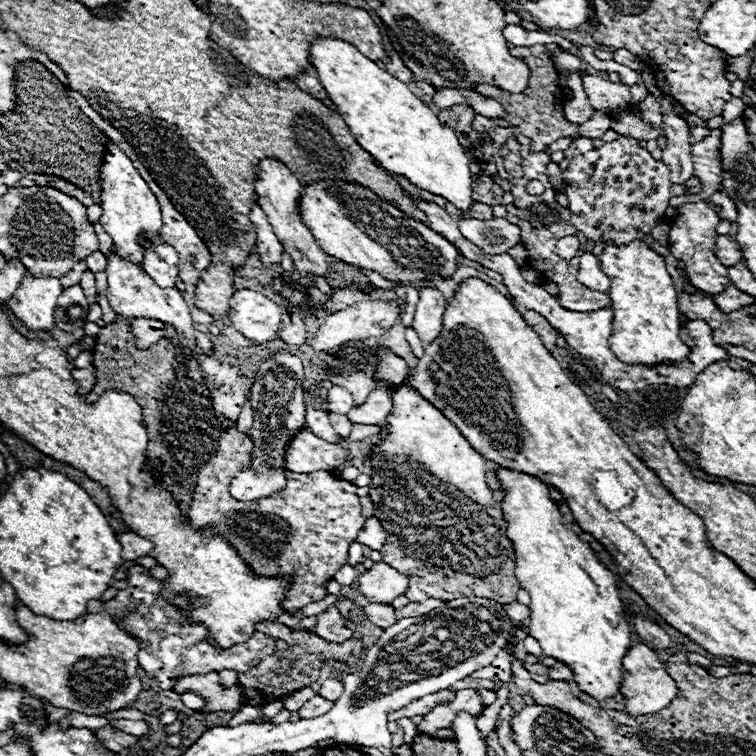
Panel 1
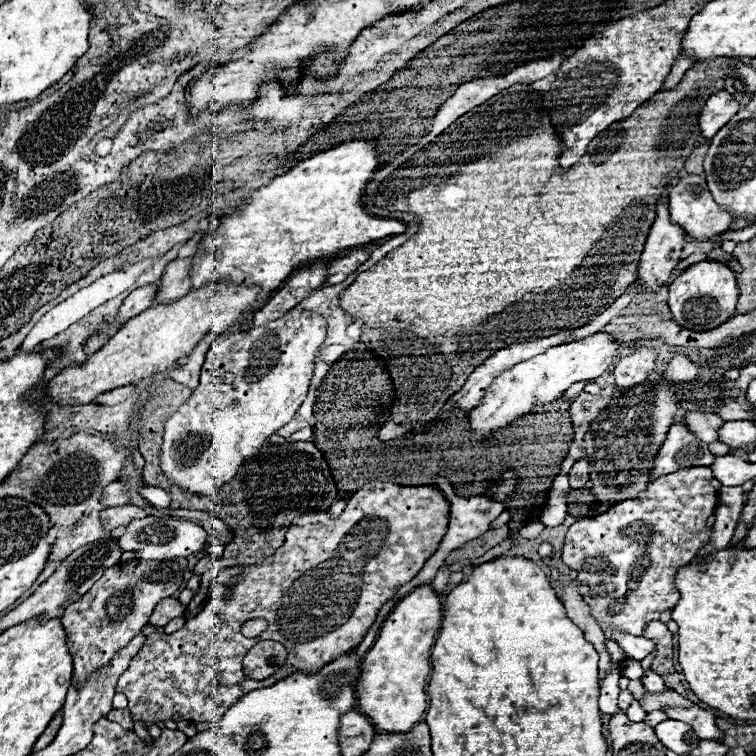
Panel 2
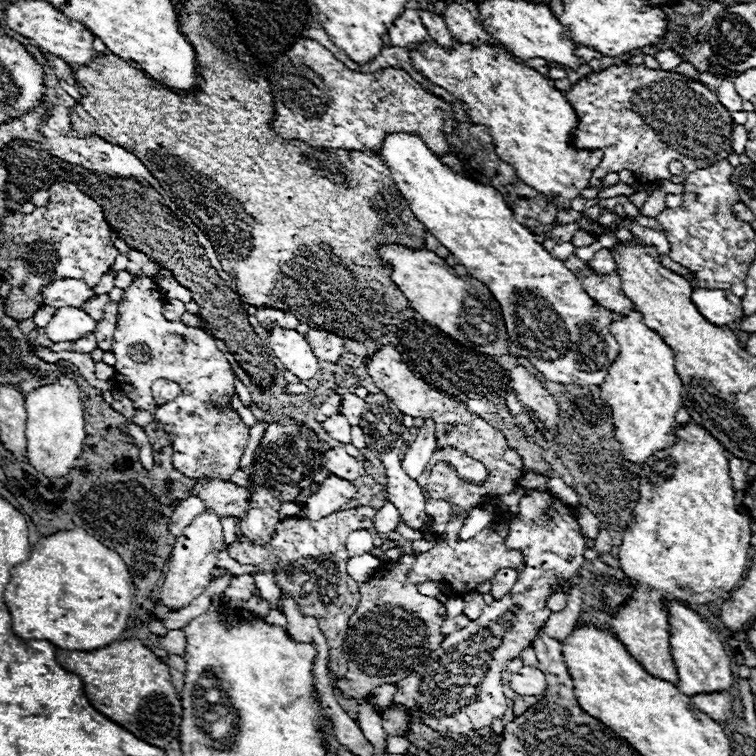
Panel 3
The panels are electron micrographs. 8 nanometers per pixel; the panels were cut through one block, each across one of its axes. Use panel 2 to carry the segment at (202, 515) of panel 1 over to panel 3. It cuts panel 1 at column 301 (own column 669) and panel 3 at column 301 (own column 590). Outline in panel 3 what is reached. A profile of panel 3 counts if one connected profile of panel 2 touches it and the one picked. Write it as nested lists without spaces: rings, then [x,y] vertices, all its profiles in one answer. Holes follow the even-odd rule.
[[[346,510],[330,514],[322,520],[286,518],[274,528],[274,536],[268,544],[252,544],[246,536],[238,536],[232,544],[226,544],[230,558],[240,564],[256,566],[256,572],[274,572],[274,582],[286,598],[298,602],[304,616],[314,616],[322,634],[330,646],[330,658],[342,656],[342,640],[348,632],[348,618],[354,614],[360,594],[358,584],[346,572],[348,552],[346,538],[354,530],[346,530]]]

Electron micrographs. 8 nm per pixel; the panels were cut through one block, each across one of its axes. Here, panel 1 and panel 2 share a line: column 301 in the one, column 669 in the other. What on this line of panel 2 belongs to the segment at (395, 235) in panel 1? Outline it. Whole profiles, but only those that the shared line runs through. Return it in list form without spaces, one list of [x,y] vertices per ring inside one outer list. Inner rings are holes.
[[[690,174],[686,178],[680,178],[672,186],[672,190],[668,194],[668,208],[670,208],[672,222],[678,222],[686,230],[688,236],[702,240],[702,242],[716,236],[716,234],[726,232],[730,228],[730,224],[734,222],[732,214],[726,208],[722,208],[720,204],[714,202],[704,176],[698,176],[698,174]]]

